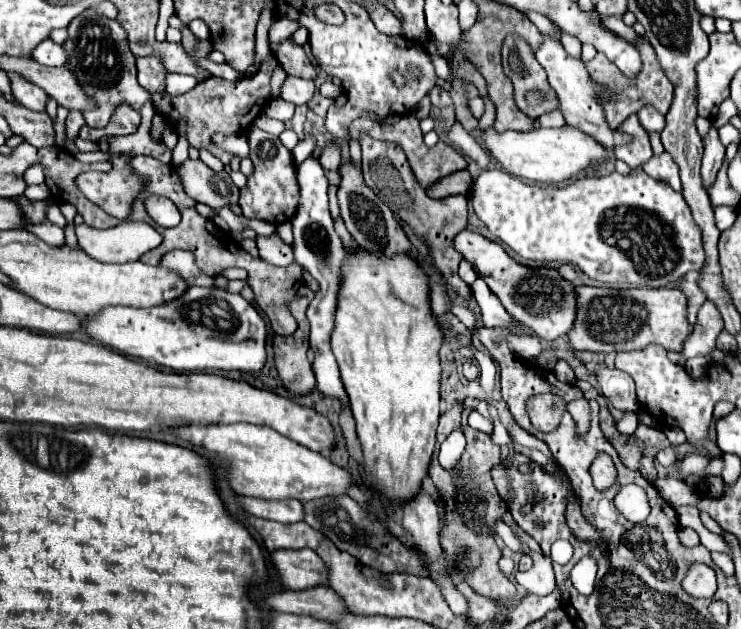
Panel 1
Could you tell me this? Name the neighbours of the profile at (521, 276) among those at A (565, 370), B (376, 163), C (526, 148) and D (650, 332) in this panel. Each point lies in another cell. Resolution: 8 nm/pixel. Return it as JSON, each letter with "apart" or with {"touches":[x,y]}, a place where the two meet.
{"A":"apart","B":{"touches":[453,243]},"C":"apart","D":{"touches":[575,309]}}

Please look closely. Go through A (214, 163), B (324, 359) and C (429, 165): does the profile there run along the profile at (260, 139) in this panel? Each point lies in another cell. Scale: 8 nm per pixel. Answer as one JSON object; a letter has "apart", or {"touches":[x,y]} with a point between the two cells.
{"A":"apart","B":{"touches":[299,193]},"C":"apart"}

